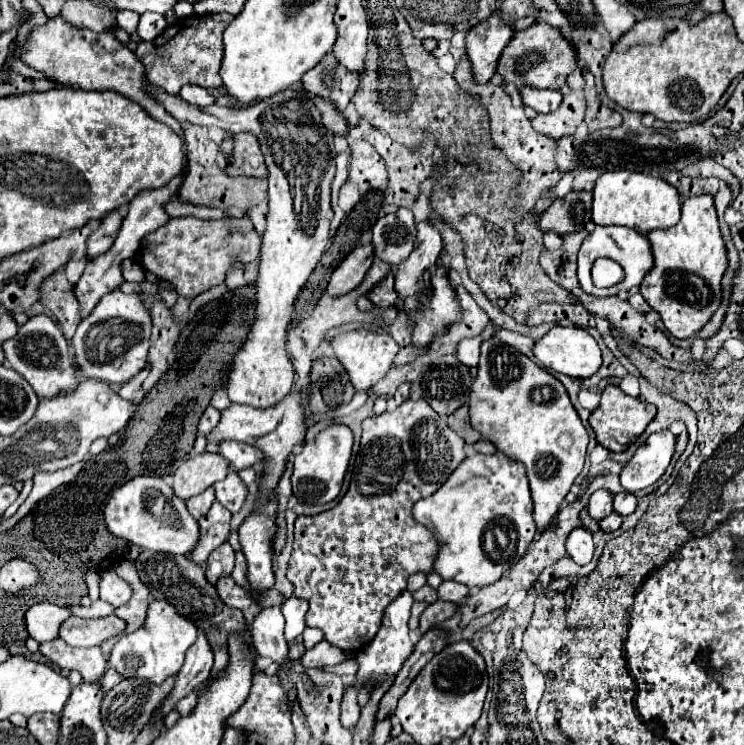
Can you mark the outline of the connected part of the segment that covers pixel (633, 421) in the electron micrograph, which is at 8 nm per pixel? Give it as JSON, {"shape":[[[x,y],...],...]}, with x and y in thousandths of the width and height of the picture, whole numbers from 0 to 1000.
{"shape":[[[815,518],[809,523],[809,537],[804,548],[796,553],[790,566],[801,583],[804,596],[809,596],[820,607],[839,607],[868,577],[868,572],[879,564],[879,558],[882,558],[882,545],[868,542],[860,534],[841,532],[831,518]]]}

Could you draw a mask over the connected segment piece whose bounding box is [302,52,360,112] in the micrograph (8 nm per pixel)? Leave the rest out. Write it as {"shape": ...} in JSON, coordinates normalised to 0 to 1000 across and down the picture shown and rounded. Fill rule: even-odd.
{"shape":[[[441,70],[430,81],[430,86],[414,94],[406,105],[409,121],[449,134],[457,150],[465,148],[470,132],[481,121],[481,113],[484,113],[484,99],[473,94],[462,94],[462,89],[457,89],[457,83],[446,78],[446,70]]]}

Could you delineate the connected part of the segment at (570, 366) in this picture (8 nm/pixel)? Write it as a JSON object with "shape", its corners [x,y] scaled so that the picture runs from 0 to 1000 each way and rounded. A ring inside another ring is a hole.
{"shape":[[[745,438],[726,459],[720,459],[718,478],[734,497],[753,499],[777,510],[801,502],[801,497],[809,489],[804,459],[785,440],[777,440],[777,438]]]}

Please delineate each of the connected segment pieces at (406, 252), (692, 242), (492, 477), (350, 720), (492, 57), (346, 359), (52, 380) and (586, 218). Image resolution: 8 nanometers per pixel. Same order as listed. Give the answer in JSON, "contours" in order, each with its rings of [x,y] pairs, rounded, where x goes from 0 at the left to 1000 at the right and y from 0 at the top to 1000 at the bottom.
{"contours":[[[[535,279],[530,287],[519,287],[505,295],[500,306],[500,328],[505,344],[524,357],[543,352],[556,336],[559,301],[551,279]]],[[[954,260],[922,266],[914,298],[895,309],[876,309],[871,322],[876,328],[879,360],[860,381],[860,395],[887,421],[906,454],[933,454],[968,413],[970,370],[978,362],[978,338],[965,306],[960,266]]],[[[667,607],[661,612],[632,609],[581,666],[567,668],[556,677],[554,693],[559,701],[581,711],[589,725],[591,738],[583,749],[581,768],[591,770],[594,779],[610,779],[626,784],[629,789],[651,789],[672,779],[675,770],[685,765],[688,757],[694,757],[694,746],[699,752],[707,744],[720,717],[707,631],[702,623],[688,620],[675,607]]],[[[462,923],[462,937],[460,937],[460,958],[457,969],[462,977],[476,977],[478,969],[484,966],[484,950],[478,945],[478,929],[481,923]]],[[[669,19],[656,24],[656,38],[651,32],[637,35],[626,48],[626,75],[634,86],[634,105],[640,113],[656,110],[664,97],[677,62],[688,51],[688,38],[677,32]]],[[[495,443],[460,448],[446,456],[446,467],[454,483],[460,486],[460,491],[465,494],[470,513],[478,523],[497,523],[511,507],[519,505],[519,499],[527,494],[530,481],[535,475],[535,462],[527,456],[524,448],[497,448]]],[[[62,421],[43,424],[32,438],[27,438],[24,448],[5,459],[5,478],[8,491],[22,497],[56,537],[78,534],[81,529],[97,529],[97,523],[108,515],[102,507],[102,489],[91,456]]],[[[763,258],[758,266],[747,266],[739,279],[726,290],[723,306],[742,309],[753,317],[785,309],[793,298],[793,279],[796,279],[796,260],[793,258]]]]}

